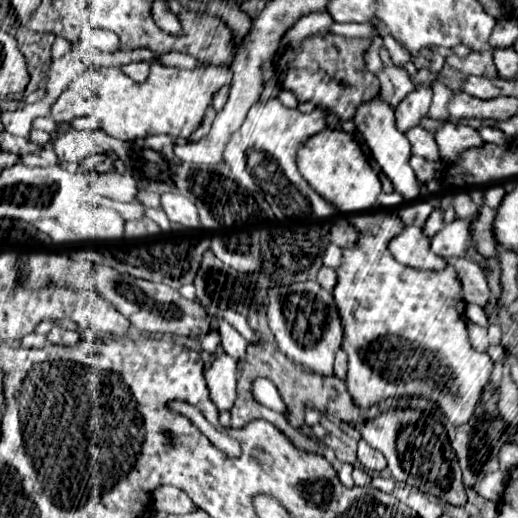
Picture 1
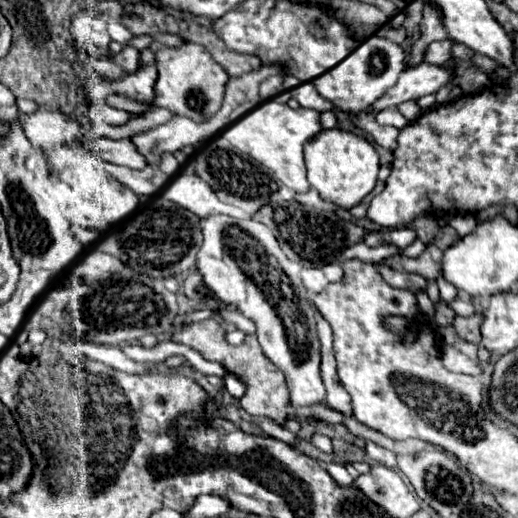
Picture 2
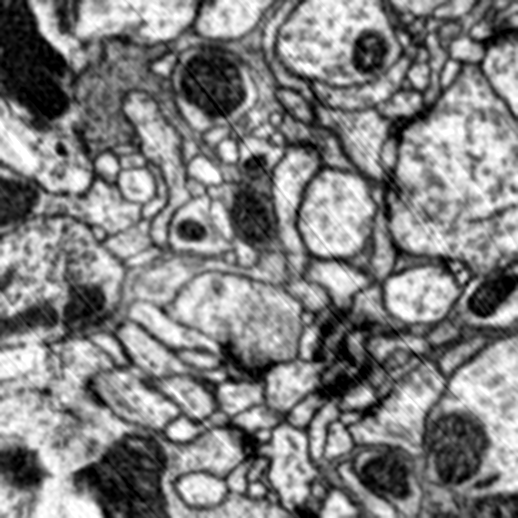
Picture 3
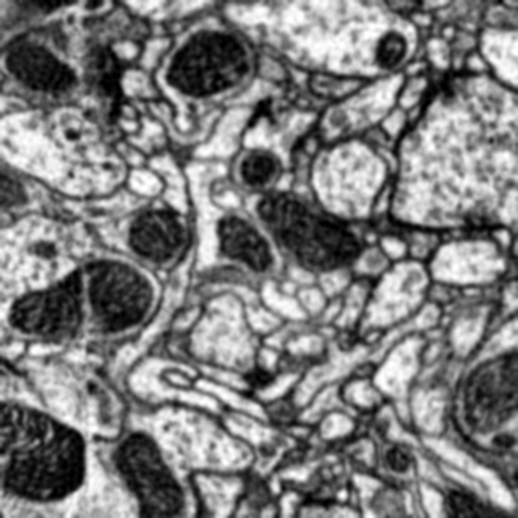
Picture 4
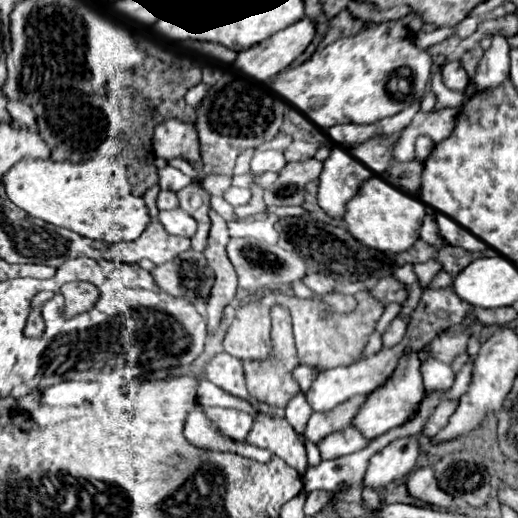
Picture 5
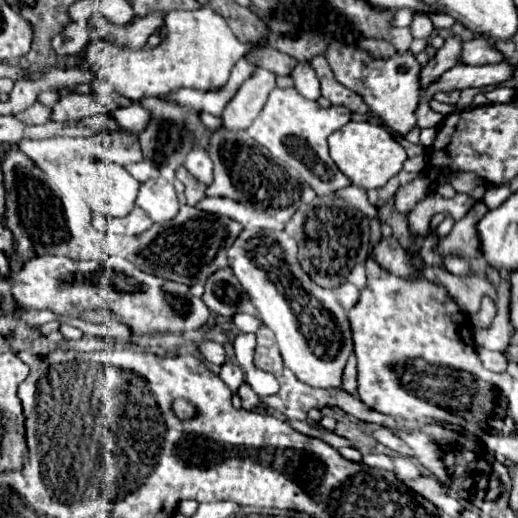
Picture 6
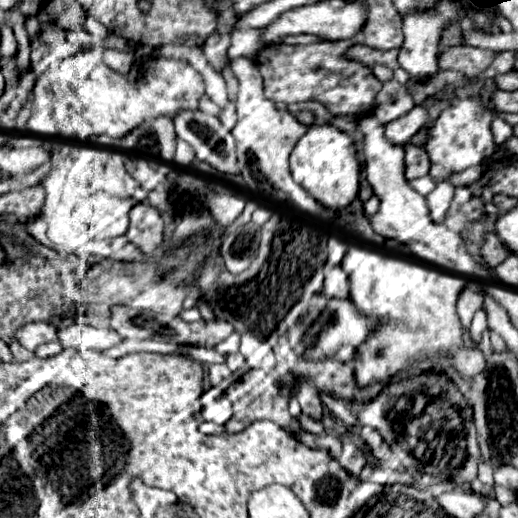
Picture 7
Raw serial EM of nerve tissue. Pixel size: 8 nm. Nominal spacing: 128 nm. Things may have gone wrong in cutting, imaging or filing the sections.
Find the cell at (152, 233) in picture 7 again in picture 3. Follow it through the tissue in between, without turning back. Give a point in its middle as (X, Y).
(139, 186)

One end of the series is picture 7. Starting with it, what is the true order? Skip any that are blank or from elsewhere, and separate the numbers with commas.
7, 1, 6, 2, 4, 5, 3

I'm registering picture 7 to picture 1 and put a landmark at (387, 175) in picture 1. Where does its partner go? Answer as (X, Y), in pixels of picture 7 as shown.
(376, 173)

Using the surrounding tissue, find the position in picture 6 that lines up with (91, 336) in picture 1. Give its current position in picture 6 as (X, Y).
(105, 339)

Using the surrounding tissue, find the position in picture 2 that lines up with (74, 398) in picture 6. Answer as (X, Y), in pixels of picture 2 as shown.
(47, 402)

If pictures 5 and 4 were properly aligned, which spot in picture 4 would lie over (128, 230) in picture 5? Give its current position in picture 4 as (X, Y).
(97, 178)

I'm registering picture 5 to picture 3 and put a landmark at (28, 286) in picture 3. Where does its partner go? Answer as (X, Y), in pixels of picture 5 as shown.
(90, 310)

